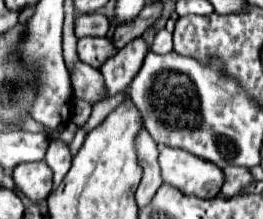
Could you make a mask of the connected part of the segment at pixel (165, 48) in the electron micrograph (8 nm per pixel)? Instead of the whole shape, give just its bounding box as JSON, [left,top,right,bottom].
[150,29,172,53]

